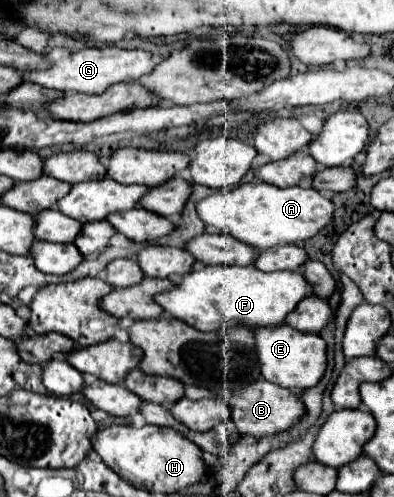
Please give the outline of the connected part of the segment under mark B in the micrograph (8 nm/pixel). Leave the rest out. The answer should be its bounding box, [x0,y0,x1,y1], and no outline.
[229,380,305,438]

